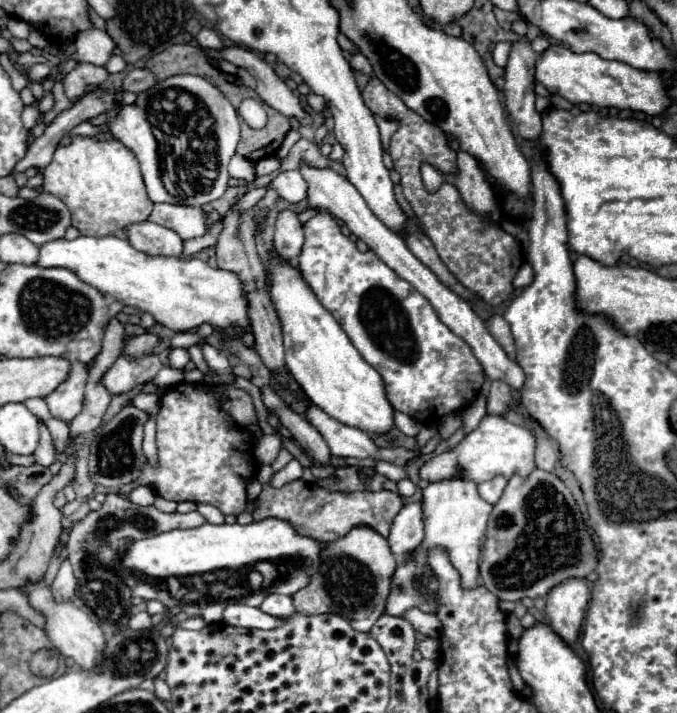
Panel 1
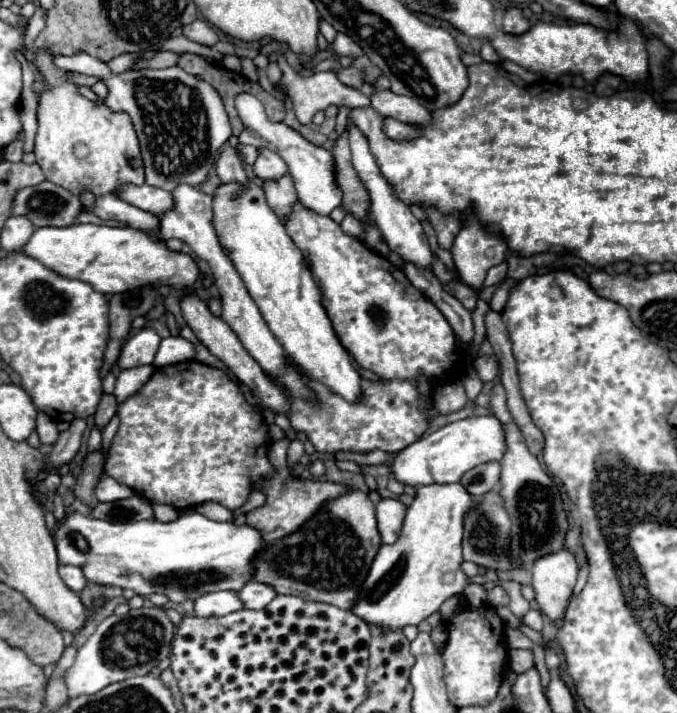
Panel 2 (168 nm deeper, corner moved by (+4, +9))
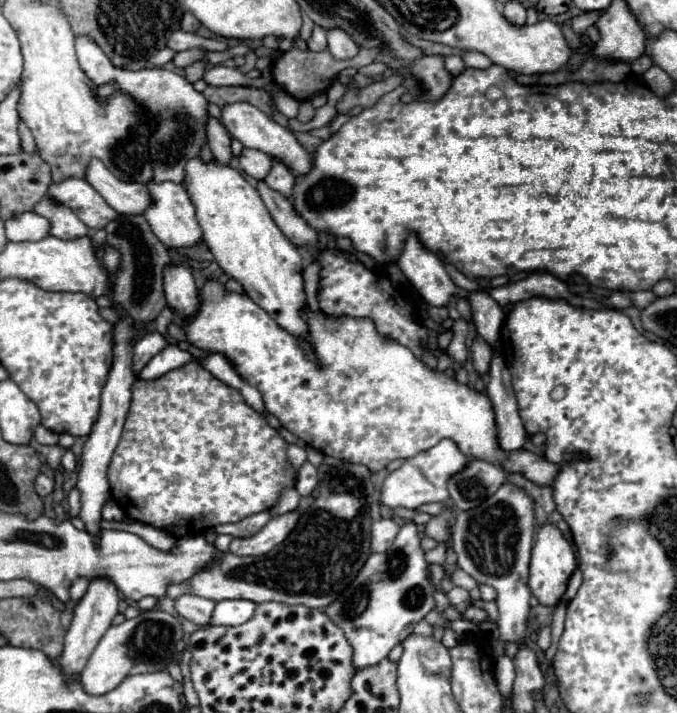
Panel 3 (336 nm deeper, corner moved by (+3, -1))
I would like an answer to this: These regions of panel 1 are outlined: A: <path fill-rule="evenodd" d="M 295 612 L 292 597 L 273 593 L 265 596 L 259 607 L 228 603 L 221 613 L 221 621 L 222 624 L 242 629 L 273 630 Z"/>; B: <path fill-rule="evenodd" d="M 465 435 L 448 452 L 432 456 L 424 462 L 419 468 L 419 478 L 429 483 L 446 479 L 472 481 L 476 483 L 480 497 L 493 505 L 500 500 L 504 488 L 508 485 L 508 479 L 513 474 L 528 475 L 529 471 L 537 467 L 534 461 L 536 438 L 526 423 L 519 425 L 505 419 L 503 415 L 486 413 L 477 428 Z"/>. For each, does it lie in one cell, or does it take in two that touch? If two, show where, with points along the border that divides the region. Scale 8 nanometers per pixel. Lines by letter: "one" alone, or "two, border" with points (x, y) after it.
A: two, border (259, 606), (266, 613), (280, 617), (283, 620)
B: two, border (507, 479), (503, 475), (496, 475), (477, 485)

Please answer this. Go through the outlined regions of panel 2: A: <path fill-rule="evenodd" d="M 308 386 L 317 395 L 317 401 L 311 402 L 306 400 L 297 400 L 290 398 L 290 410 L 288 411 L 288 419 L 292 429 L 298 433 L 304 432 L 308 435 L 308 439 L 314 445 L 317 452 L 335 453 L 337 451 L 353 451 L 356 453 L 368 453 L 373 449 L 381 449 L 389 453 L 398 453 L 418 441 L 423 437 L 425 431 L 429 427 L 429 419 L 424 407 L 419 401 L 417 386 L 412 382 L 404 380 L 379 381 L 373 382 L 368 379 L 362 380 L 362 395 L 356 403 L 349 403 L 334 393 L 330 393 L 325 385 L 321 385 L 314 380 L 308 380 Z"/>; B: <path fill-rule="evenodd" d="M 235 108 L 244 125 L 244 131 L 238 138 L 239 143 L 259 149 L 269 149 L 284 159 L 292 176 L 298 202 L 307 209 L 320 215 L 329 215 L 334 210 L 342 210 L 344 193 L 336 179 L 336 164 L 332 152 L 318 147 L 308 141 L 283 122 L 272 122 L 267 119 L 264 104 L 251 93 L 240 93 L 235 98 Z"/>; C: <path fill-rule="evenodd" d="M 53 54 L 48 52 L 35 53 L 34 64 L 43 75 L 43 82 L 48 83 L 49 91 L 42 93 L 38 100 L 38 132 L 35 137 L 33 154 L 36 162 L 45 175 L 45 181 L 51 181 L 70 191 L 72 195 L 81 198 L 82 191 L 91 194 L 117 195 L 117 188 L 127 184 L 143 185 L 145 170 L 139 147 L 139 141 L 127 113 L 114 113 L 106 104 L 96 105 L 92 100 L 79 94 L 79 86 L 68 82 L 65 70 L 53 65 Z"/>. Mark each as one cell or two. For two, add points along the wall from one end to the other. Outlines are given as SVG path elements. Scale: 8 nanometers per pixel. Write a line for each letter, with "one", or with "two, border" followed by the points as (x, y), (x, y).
A: one
B: one
C: one

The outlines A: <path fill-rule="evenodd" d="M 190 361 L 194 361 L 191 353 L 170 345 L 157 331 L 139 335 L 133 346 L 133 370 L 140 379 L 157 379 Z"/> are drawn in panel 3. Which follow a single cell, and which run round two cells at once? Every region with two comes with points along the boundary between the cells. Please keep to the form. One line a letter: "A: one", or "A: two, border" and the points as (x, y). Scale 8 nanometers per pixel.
A: two, border (169, 345), (160, 350), (138, 374)

